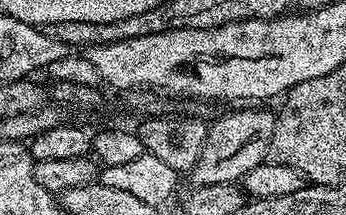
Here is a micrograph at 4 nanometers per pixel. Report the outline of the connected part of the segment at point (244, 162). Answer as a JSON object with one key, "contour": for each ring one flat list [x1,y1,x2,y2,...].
{"contour":[[241,107,214,122,211,121,207,140,200,151,195,167,189,172,194,186,238,182,251,168,266,160,266,149,274,133,276,116,263,107]]}

